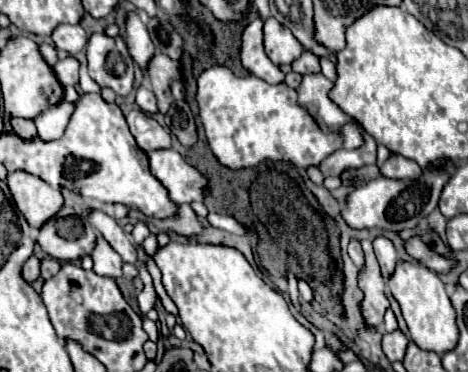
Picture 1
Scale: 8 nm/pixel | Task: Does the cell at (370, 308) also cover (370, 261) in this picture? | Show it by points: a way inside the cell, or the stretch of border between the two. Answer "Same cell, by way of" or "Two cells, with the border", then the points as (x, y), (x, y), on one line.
Same cell, by way of (371, 285)

